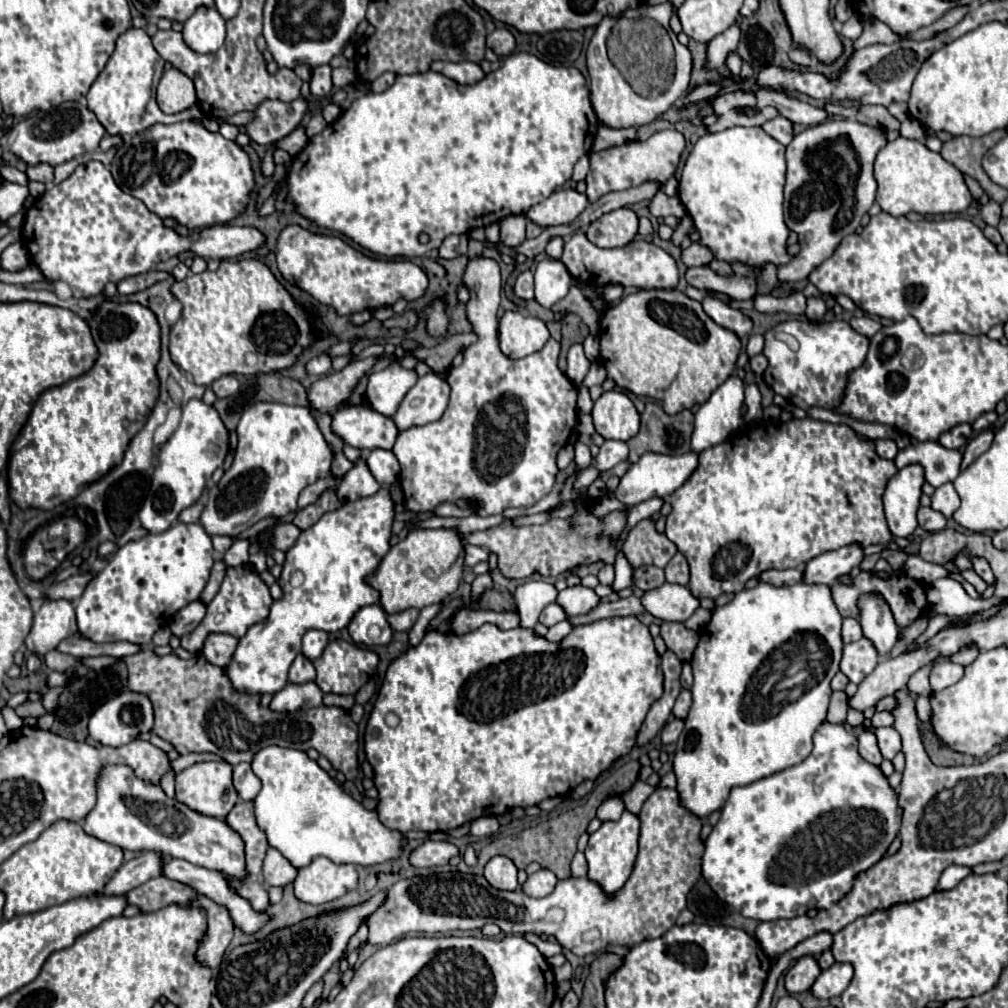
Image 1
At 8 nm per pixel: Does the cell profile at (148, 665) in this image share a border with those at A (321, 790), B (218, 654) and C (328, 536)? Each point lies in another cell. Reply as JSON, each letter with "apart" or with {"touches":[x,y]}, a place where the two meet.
{"A":{"touches":[277,745]},"B":{"touches":[210,661]},"C":{"touches":[236,688]}}

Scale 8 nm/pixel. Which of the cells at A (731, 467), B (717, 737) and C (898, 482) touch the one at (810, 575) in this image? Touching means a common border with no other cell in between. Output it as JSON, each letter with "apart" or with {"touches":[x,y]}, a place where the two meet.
{"A":{"touches":[830,550]},"B":{"touches":[816,583]},"C":"apart"}

